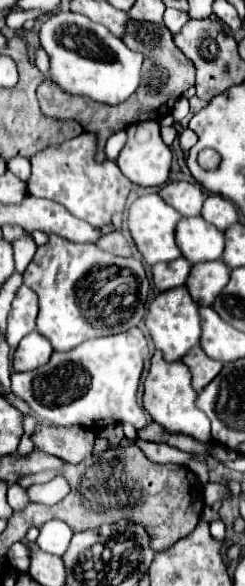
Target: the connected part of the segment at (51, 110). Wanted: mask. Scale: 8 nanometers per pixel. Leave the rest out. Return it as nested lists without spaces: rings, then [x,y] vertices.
[[[129,21],[123,43],[129,49],[135,49],[135,51],[145,55],[143,81],[141,81],[139,89],[135,91],[135,95],[131,95],[127,101],[123,101],[123,103],[119,103],[115,107],[107,107],[105,103],[95,103],[93,99],[67,95],[67,91],[59,89],[51,81],[43,81],[39,85],[39,89],[37,89],[37,99],[39,99],[41,111],[45,115],[59,117],[59,119],[75,119],[77,123],[81,123],[81,127],[85,131],[97,133],[99,139],[97,139],[97,155],[95,155],[95,159],[101,161],[101,163],[107,161],[105,159],[105,143],[113,133],[129,127],[131,123],[139,123],[139,121],[145,121],[145,119],[161,119],[165,115],[165,111],[163,111],[165,103],[167,103],[167,115],[169,115],[173,111],[175,101],[183,95],[183,91],[195,85],[195,67],[179,51],[179,47],[173,43],[173,35],[171,35],[171,31],[167,31],[165,25]]]

